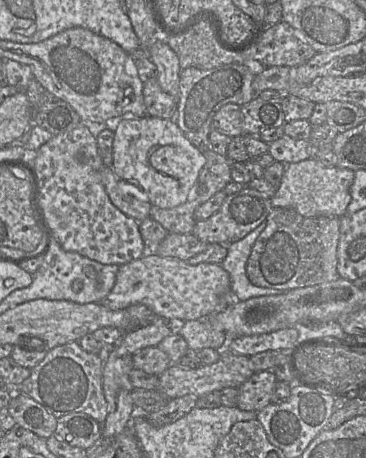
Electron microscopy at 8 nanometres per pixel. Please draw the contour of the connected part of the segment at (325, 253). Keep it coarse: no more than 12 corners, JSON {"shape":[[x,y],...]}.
{"shape":[[273,207],[247,261],[258,287],[337,280],[339,217]]}

